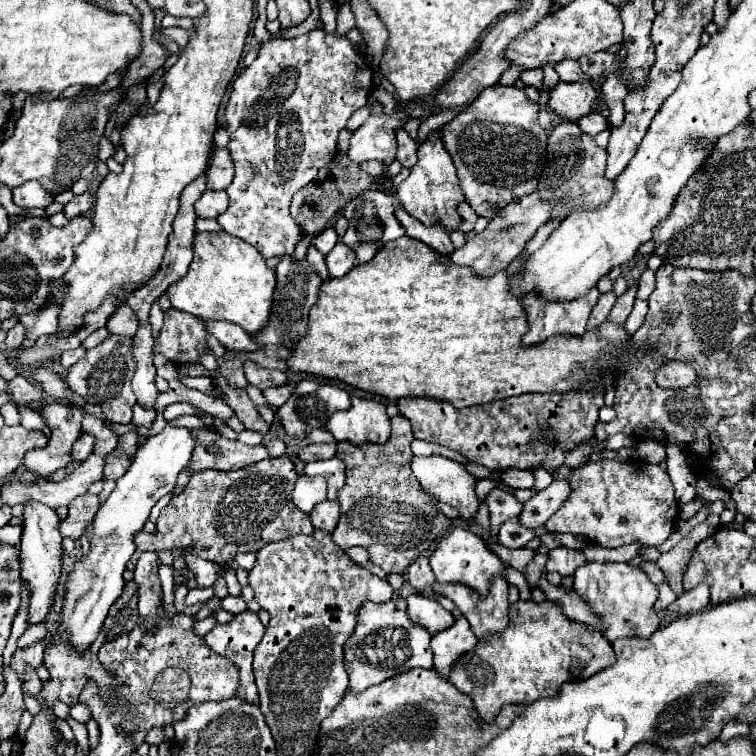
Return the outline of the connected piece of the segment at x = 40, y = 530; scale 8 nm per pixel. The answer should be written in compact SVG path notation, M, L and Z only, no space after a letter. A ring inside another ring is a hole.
M26 502L24 522L22 522L22 544L20 544L20 568L22 578L30 584L30 624L36 624L46 618L54 602L54 592L60 576L60 556L62 556L62 538L58 534L60 518L54 508L48 508L40 502Z

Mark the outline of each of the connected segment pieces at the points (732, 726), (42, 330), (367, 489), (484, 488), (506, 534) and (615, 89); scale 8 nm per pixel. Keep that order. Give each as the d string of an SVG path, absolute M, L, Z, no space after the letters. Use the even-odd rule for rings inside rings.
M728 722L720 734L720 742L728 742L734 736L748 736L750 734L750 726L742 724L742 722Z
M46 306L44 310L36 314L24 314L20 318L20 324L26 328L28 340L38 340L44 334L54 334L58 330L58 306Z
M394 416L392 418L392 434L384 446L376 446L368 442L368 446L352 446L352 442L338 442L338 458L358 458L346 462L346 484L340 488L338 502L340 502L340 522L332 532L332 540L342 548L348 550L352 546L364 546L370 552L374 564L378 564L386 574L404 574L404 570L428 548L434 546L444 536L444 530L450 526L450 520L436 510L436 498L426 494L418 480L410 470L412 460L412 428L408 418Z
M486 478L486 479L478 480L478 484L475 490L476 493L478 494L479 499L482 502L484 502L490 490L497 486L498 486L498 482Z
M518 516L506 520L506 522L500 526L500 530L498 530L498 540L500 540L500 544L512 546L512 548L522 548L522 546L526 546L526 542L530 542L534 536L536 536L534 530L524 528L524 526L520 524L520 518L518 518Z
M610 74L604 84L602 84L602 92L604 92L604 102L608 106L608 122L612 128L620 126L624 120L624 104L622 98L628 94L628 88L618 80L616 74Z

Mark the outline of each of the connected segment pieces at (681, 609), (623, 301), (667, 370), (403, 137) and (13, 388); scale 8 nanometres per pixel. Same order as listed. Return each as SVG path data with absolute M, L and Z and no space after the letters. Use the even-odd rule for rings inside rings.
M700 584L694 590L684 592L676 602L672 602L668 606L668 610L676 612L676 614L696 614L696 612L704 610L708 606L708 602L710 602L710 590L708 590L708 586Z
M638 284L630 286L622 296L618 296L618 300L616 300L616 304L614 304L614 308L610 310L610 316L608 316L612 322L616 322L616 324L624 324L626 322L628 314L632 312L636 290L638 290Z
M666 362L655 376L655 382L664 389L684 388L695 381L696 372L682 362Z
M396 128L396 140L398 140L398 154L396 160L410 168L412 164L416 164L416 150L418 150L418 142L410 138L410 134L404 128Z
M16 376L14 380L10 380L8 390L16 402L32 402L38 398L46 398L46 392L42 390L42 386L24 376Z

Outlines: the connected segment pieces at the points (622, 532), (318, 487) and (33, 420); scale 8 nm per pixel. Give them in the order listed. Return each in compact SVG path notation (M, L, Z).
M600 460L586 462L568 478L572 494L546 522L548 532L584 536L602 548L618 548L630 542L660 546L678 518L678 502L666 470L658 464Z
M298 476L296 486L292 490L292 502L304 510L306 514L312 512L312 508L326 498L326 480L324 478L310 478L310 476Z
M20 408L20 414L22 414L22 424L30 430L42 430L44 428L44 420L40 418L40 414L36 414L34 410L22 410Z

